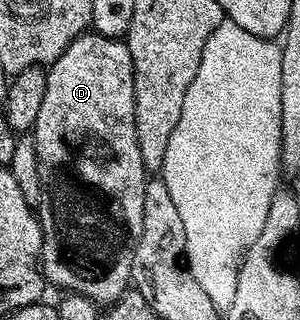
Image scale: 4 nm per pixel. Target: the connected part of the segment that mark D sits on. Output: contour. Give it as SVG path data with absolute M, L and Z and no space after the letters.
M94 32L82 34L77 40L61 52L56 62L47 70L45 84L45 101L41 104L41 112L37 112L37 120L33 131L37 160L41 172L41 196L37 213L43 229L43 256L41 269L48 283L60 286L60 291L80 294L96 304L110 304L126 294L133 282L133 256L137 248L137 240L141 240L141 228L145 216L145 184L149 172L141 160L141 148L137 148L137 128L135 127L135 93L133 92L133 56L129 56L129 48L123 38L110 38Z

